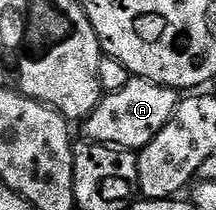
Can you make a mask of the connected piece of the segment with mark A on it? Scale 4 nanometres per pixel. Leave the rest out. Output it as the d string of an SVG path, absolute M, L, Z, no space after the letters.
M132 77L129 85L125 85L125 89L108 91L104 94L97 105L97 109L93 109L93 113L88 115L82 124L82 127L84 126L83 131L87 134L84 136L92 143L118 145L124 149L141 149L145 145L149 145L149 141L153 137L157 137L157 133L161 133L161 129L165 129L165 125L169 125L180 98L180 92L174 87L162 87L160 83Z

